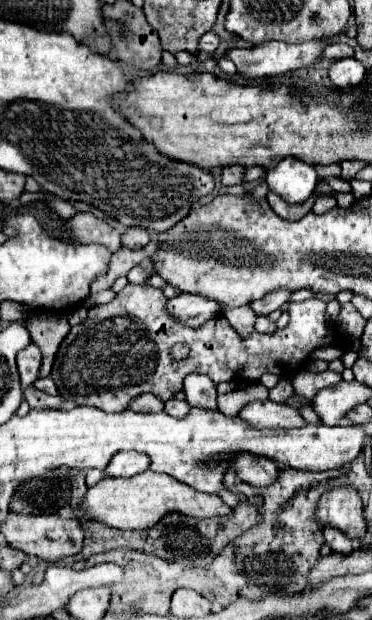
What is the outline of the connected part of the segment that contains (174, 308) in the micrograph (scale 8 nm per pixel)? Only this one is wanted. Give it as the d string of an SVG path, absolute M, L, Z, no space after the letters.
M180 294L168 300L166 310L170 316L182 322L206 322L212 316L220 314L222 304L216 304L216 300L208 300L196 294Z

